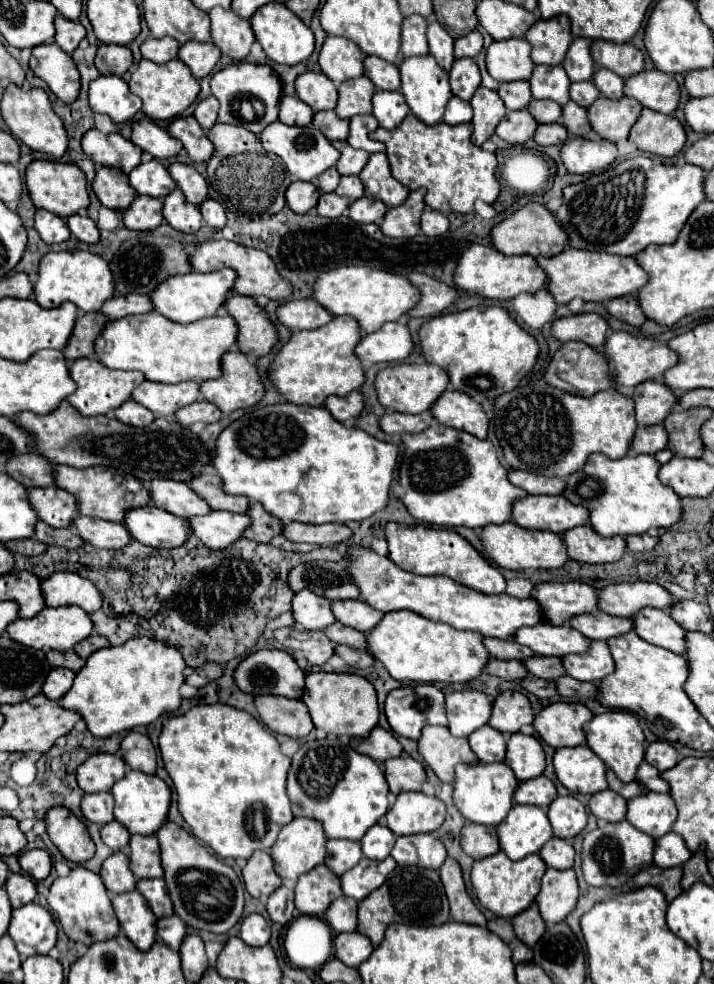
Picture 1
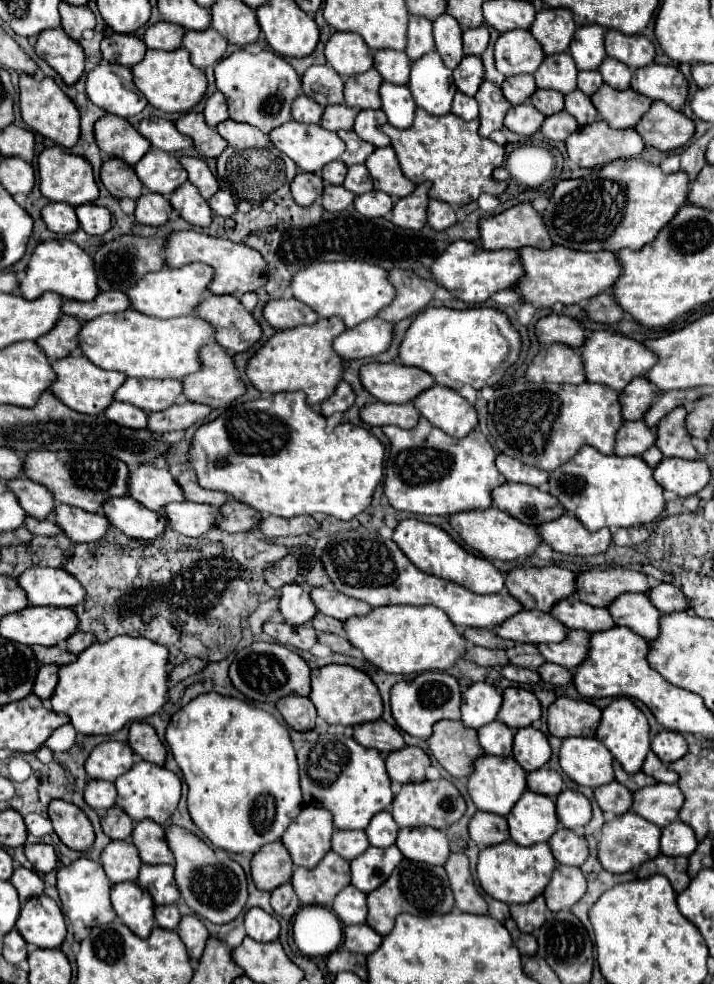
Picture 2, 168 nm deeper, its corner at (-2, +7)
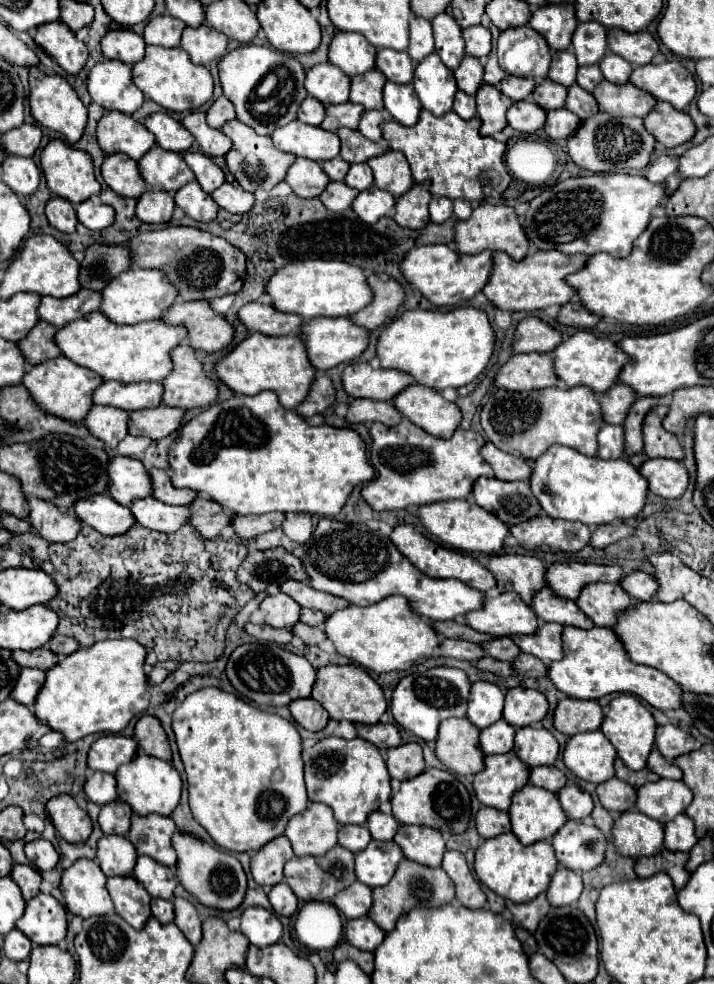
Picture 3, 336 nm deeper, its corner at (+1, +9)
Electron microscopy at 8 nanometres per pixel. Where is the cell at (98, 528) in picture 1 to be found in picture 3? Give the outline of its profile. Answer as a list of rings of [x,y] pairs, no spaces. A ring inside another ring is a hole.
[[[28,498],[28,522],[32,530],[48,542],[70,542],[80,530],[80,522],[74,520],[74,514],[64,514],[54,504],[46,500]]]

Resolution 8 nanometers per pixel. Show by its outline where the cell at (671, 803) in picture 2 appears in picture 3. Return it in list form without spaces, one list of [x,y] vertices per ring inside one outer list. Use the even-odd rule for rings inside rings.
[[[660,778],[658,782],[648,782],[638,788],[636,808],[650,818],[666,824],[674,816],[682,814],[692,802],[692,792],[682,780]]]

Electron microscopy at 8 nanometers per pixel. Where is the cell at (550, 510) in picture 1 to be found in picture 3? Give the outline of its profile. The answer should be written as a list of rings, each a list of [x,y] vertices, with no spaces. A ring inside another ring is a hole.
[[[480,476],[474,480],[470,498],[486,512],[500,518],[506,526],[520,524],[540,514],[540,504],[532,496],[528,482],[504,482]]]

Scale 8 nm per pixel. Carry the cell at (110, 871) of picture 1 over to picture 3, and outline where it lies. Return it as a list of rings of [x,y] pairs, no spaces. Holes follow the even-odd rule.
[[[108,834],[98,840],[96,858],[106,876],[128,876],[134,872],[136,848],[126,836]]]

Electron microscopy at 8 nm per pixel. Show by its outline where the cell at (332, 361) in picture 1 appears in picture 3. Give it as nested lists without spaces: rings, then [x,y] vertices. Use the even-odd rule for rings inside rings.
[[[258,332],[248,334],[234,350],[224,354],[214,364],[214,374],[234,394],[254,396],[262,390],[272,390],[288,410],[294,410],[302,402],[304,394],[308,394],[308,384],[312,384],[312,376],[316,376],[312,364],[308,364],[308,356],[304,356],[300,336],[264,336]]]

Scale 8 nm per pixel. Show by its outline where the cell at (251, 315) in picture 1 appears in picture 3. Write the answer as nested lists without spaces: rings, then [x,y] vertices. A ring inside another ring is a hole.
[[[176,302],[160,318],[166,324],[180,324],[188,330],[188,344],[198,352],[220,352],[232,338],[234,328],[224,320],[224,316],[214,314],[208,302]]]

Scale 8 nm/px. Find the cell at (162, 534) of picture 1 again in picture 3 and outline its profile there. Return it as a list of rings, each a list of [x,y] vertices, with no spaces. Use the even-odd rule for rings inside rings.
[[[108,494],[86,496],[74,504],[76,518],[82,524],[88,524],[102,536],[118,536],[124,534],[132,524],[132,512],[126,506],[116,504]]]

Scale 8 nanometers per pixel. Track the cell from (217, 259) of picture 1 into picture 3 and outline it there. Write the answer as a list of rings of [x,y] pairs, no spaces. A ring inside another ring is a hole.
[[[166,226],[154,232],[134,236],[128,246],[132,266],[164,270],[166,278],[178,290],[178,300],[212,300],[226,294],[236,294],[244,284],[246,256],[220,236],[208,234],[200,228]]]

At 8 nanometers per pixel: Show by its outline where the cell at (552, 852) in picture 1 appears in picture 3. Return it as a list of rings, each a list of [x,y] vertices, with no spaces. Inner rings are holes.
[[[568,820],[564,828],[554,834],[552,846],[562,866],[574,872],[586,872],[604,862],[608,840],[592,824]]]

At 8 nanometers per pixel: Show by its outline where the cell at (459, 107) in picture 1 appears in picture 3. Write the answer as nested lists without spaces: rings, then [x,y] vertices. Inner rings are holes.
[[[458,90],[458,92],[456,92],[456,98],[454,98],[454,110],[456,110],[464,120],[470,120],[472,116],[476,116],[474,96]]]

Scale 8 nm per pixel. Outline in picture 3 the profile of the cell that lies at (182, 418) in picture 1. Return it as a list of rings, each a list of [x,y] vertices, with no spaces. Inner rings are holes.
[[[160,404],[158,408],[136,410],[136,412],[130,412],[128,432],[132,436],[146,436],[150,440],[160,440],[180,428],[182,416],[184,416],[184,410],[168,408],[164,404]]]

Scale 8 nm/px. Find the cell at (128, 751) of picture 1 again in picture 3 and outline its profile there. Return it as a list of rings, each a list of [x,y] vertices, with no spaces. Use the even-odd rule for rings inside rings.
[[[142,716],[136,722],[134,732],[136,732],[134,738],[136,738],[136,742],[138,742],[138,746],[144,754],[150,754],[150,756],[156,756],[156,758],[162,758],[162,760],[168,760],[168,762],[172,760],[168,736],[166,736],[158,718]]]

